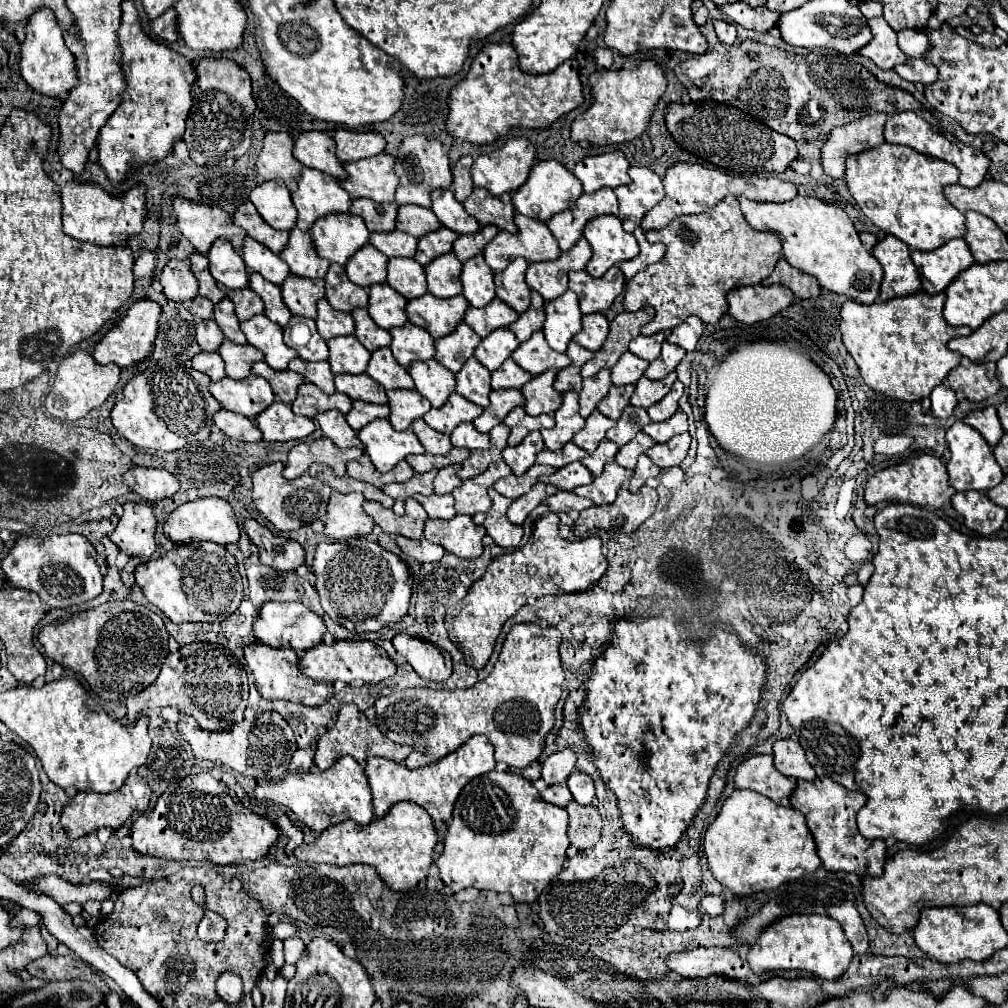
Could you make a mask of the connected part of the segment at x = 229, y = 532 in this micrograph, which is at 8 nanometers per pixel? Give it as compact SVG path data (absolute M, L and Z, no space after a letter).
M203 497L185 505L179 505L165 521L163 533L173 543L191 543L191 541L215 541L219 545L237 543L239 539L239 527L237 517L231 509L231 505L219 497Z

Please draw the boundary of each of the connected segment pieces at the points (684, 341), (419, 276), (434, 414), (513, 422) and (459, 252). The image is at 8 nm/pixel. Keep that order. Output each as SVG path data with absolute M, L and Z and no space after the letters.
M689 315L679 327L675 327L669 333L667 341L683 347L685 351L693 351L699 337L701 337L701 333L703 333L703 321L699 317L695 317L695 315Z
M389 259L387 285L391 285L405 299L415 299L427 293L425 271L415 259Z
M451 393L447 403L439 409L431 409L429 413L423 415L423 421L439 431L439 433L445 433L449 435L459 423L465 423L465 421L473 421L475 417L479 417L483 413L481 407L477 407L475 403L467 401L465 397L461 397L459 393Z
M515 407L505 419L505 425L511 427L511 435L509 435L509 445L519 445L531 431L539 431L541 423L539 417L531 417L523 411L523 407Z
M481 231L471 233L471 235L459 235L457 241L453 243L453 253L457 255L459 261L467 261L479 255L485 245L487 245L487 237Z

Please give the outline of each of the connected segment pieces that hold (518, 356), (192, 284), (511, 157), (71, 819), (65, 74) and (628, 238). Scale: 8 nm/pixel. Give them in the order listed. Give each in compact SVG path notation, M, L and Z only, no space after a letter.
M543 331L533 333L525 343L521 343L513 351L511 357L517 361L517 365L521 365L531 375L539 375L553 367L563 369L563 367L571 365L571 359L565 353L557 353L547 345Z
M167 261L159 275L159 281L163 285L165 297L171 301L191 301L193 297L197 297L197 281L187 261Z
M525 137L507 139L505 145L491 155L479 155L471 167L477 187L485 187L493 195L519 189L535 163L535 147Z
M131 773L123 787L115 793L109 793L109 795L99 795L95 791L79 791L61 811L61 827L65 829L65 833L71 837L71 839L79 839L79 837L85 837L87 833L91 833L93 829L99 829L99 827L107 827L111 825L113 829L121 827L129 817L133 817L135 813L143 813L149 805L149 799L151 799L151 789L149 785L145 783L143 777L139 777L137 773Z
M49 7L37 9L31 15L29 25L25 27L19 69L21 69L21 75L29 87L33 87L37 93L49 95L49 97L61 97L61 95L69 93L79 83L75 55L67 49L67 45L63 41L63 29L57 23L57 17Z
M615 215L591 219L583 229L583 237L593 249L593 257L587 263L587 273L593 277L601 277L609 267L633 259L639 253L637 239L633 233L623 231Z

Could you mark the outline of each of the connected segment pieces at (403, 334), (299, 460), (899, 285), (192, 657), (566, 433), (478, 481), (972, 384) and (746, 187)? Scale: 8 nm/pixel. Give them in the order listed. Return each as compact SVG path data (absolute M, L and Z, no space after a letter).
M413 323L393 327L389 333L393 337L393 341L391 341L393 357L403 367L409 367L415 359L427 361L435 355L433 337L425 329L413 325Z
M325 437L309 441L309 443L299 443L289 451L289 459L283 469L283 477L285 479L299 477L311 463L325 463L333 469L335 475L343 477L345 463L351 459L359 459L361 455L363 455L363 451L359 447L339 449L335 443L331 443Z
M885 237L879 241L873 251L875 259L883 267L883 281L881 281L881 301L889 301L893 297L915 295L921 291L919 273L911 261L911 249L903 245L903 241L895 237Z
M245 595L241 607L227 621L187 623L189 629L187 633L193 635L193 641L201 641L201 643L185 643L181 645L183 651L177 649L175 653L169 653L163 661L159 681L155 681L155 685L149 685L147 689L143 689L143 693L135 695L129 701L133 709L143 713L145 709L173 705L181 713L195 717L199 721L199 727L209 731L223 731L239 723L243 719L243 711L249 695L243 645L255 641L255 635L251 631L251 623L255 617L257 617L257 609L251 605L251 601Z
M575 391L563 393L563 403L553 415L555 427L541 431L547 449L551 449L551 451L561 449L565 443L569 443L573 439L573 435L577 431L583 429L585 419L579 415L579 403L577 401L579 401L579 395Z
M497 461L497 463L491 463L489 469L483 471L483 475L463 481L463 485L459 489L455 489L455 493L451 493L455 497L457 513L475 515L475 513L487 511L491 507L491 497L489 497L487 489L495 481L499 481L501 477L507 477L507 475L511 475L511 467L505 461Z
M965 357L959 367L947 375L945 383L953 391L961 391L969 401L983 401L1001 391L1001 383L995 375L995 363L973 363Z
M675 163L667 169L663 177L665 185L665 197L655 205L651 211L641 221L641 229L659 229L667 223L671 223L679 215L693 215L693 213L703 213L711 207L715 207L723 197L727 195L745 195L747 199L753 201L791 201L797 197L797 189L793 183L783 181L779 177L755 177L755 175L729 175L721 169L715 167L705 167L699 163Z

